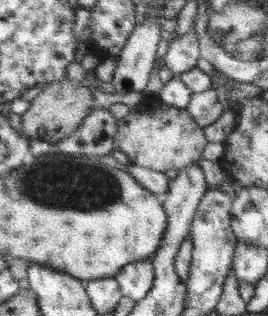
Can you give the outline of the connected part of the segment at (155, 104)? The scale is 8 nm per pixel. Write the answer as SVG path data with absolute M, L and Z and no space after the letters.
M154 97L143 99L128 117L119 120L117 139L117 147L128 154L132 164L169 174L198 163L208 145L204 128L186 108L168 106Z

